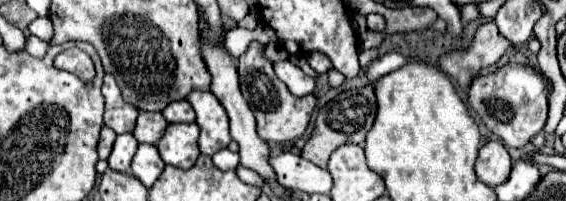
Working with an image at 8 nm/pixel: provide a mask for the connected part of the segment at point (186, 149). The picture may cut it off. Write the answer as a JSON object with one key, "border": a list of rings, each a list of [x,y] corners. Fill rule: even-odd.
{"border":[[[169,124],[163,138],[157,142],[157,150],[165,164],[187,170],[199,156],[197,138],[197,124]]]}

